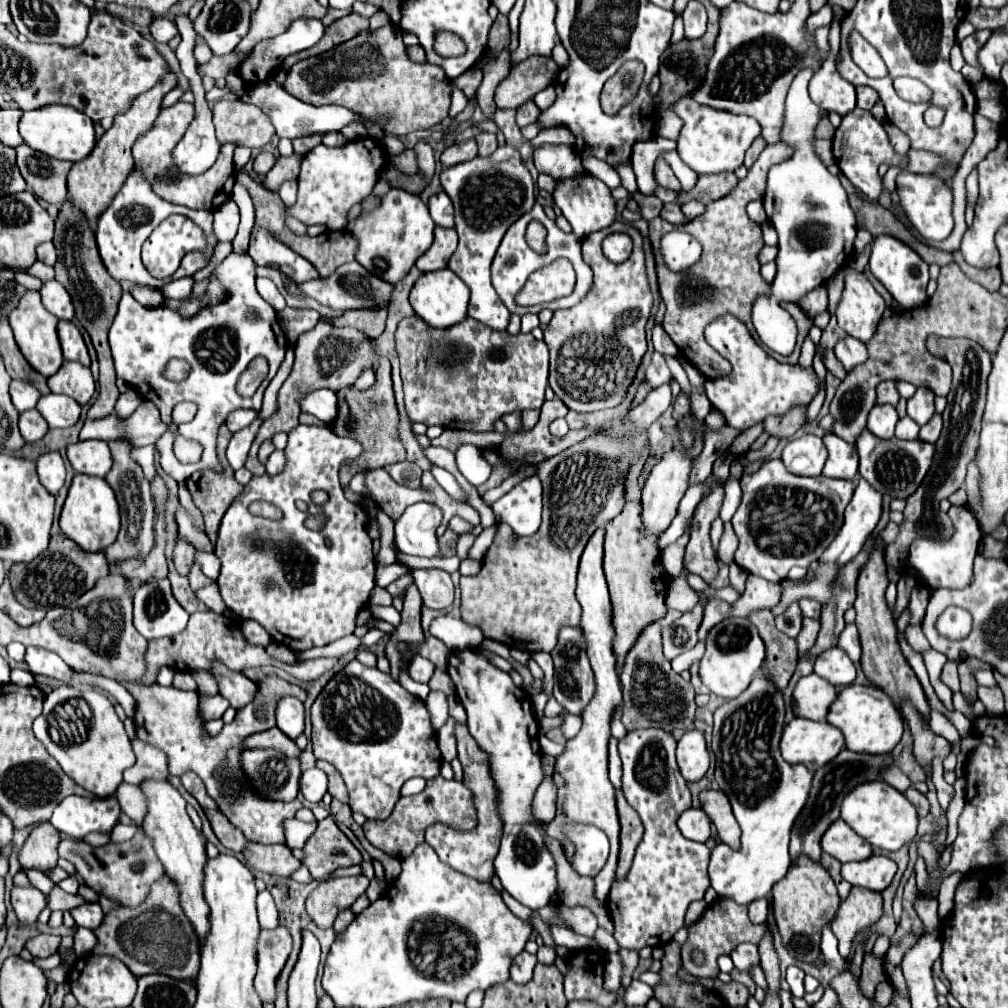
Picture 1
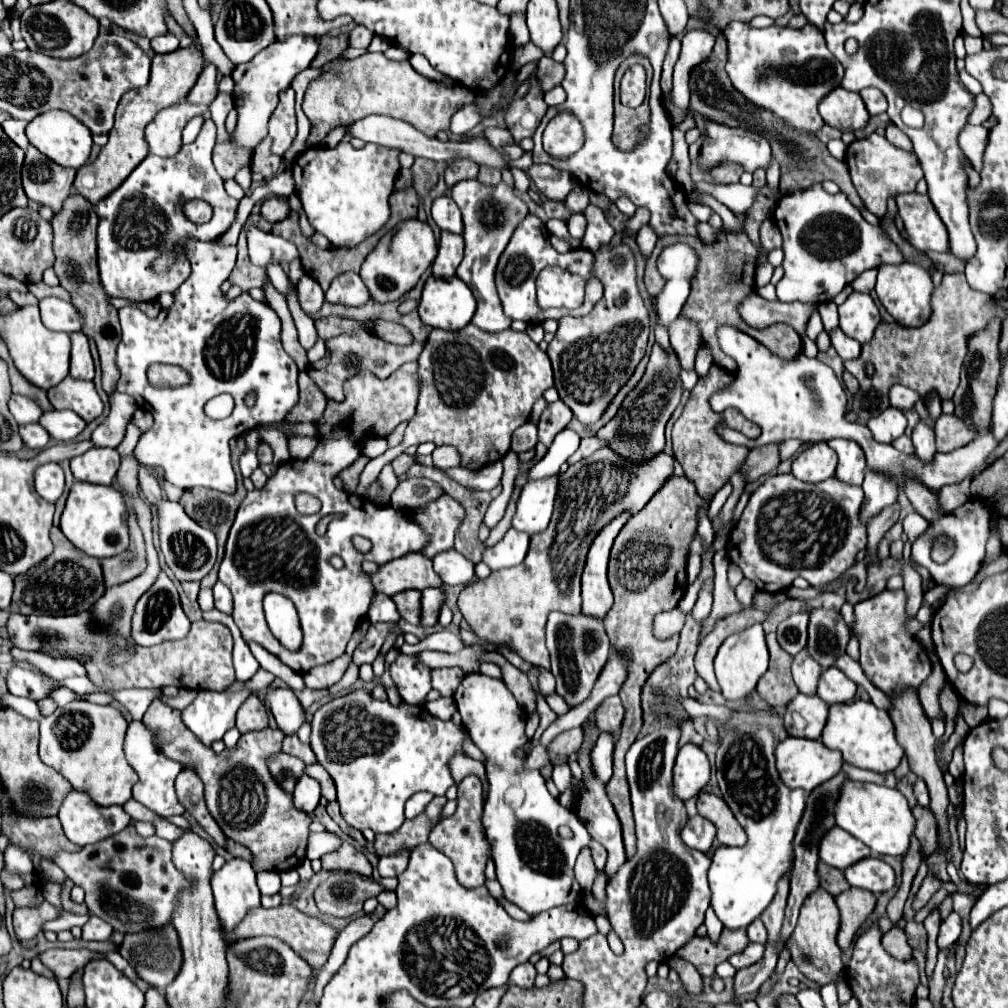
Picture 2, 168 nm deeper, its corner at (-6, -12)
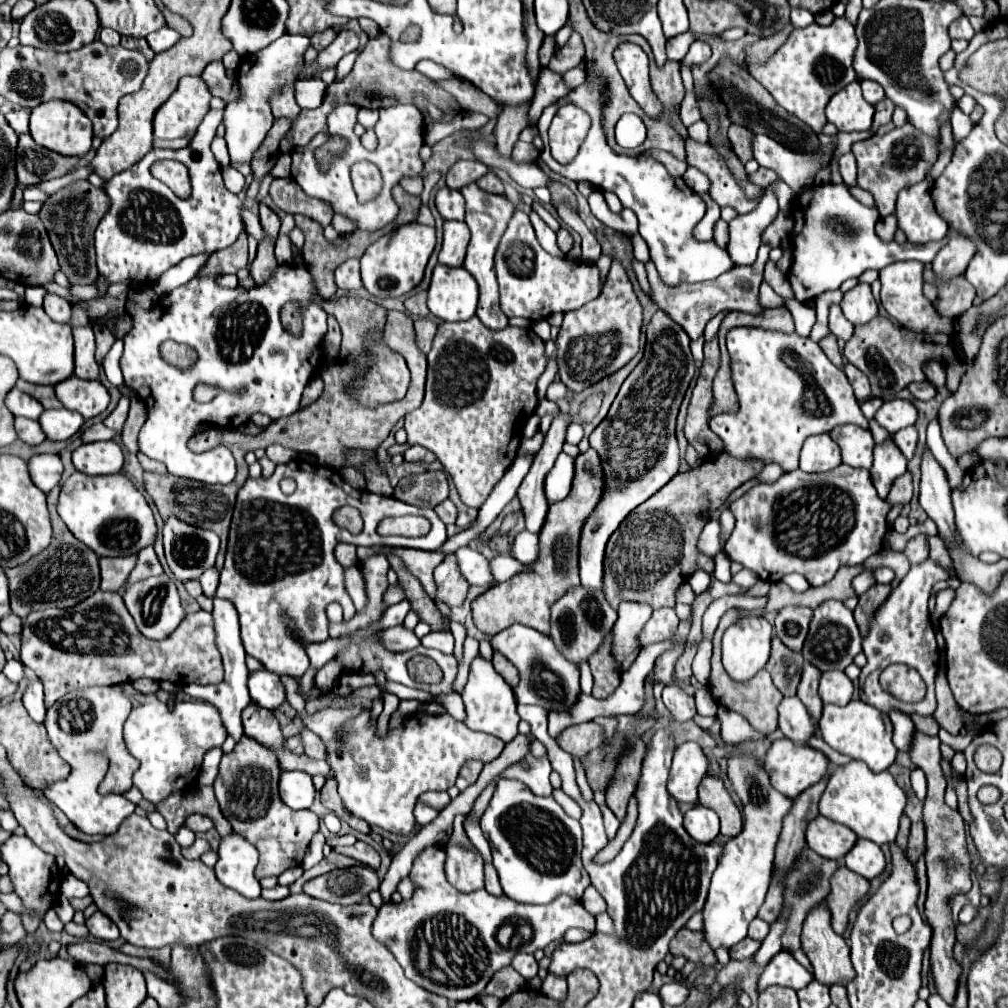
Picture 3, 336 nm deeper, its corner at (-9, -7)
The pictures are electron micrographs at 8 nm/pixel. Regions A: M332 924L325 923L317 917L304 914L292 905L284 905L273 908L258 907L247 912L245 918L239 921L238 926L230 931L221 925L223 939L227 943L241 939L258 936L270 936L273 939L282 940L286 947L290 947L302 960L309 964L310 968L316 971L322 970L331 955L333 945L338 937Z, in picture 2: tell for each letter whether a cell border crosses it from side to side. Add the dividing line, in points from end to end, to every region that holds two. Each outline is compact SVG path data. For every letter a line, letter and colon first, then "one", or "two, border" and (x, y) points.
A: one

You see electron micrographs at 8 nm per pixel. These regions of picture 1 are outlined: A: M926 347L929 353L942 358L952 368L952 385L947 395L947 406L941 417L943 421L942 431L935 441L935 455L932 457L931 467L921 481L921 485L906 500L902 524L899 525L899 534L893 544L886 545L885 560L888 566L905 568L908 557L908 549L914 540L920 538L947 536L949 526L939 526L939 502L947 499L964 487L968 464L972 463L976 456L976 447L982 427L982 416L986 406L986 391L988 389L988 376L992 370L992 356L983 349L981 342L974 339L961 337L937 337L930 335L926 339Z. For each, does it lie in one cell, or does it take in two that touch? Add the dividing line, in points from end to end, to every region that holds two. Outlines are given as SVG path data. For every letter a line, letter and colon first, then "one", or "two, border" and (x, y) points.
A: one

